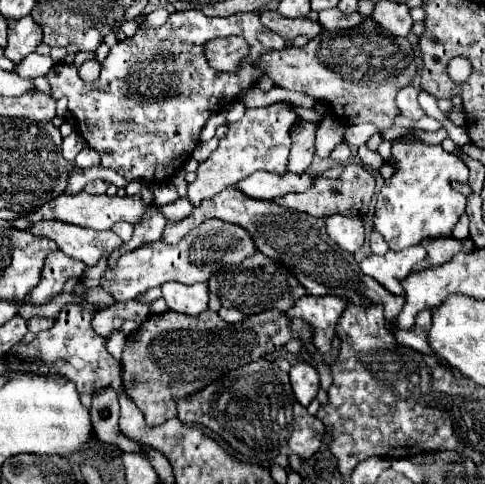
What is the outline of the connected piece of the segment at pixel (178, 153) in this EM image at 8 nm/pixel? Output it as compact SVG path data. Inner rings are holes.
M178 11L162 27L136 31L134 37L112 45L96 81L84 81L78 73L84 59L94 59L96 53L78 53L72 65L58 63L48 73L48 81L52 85L52 97L68 97L68 111L76 131L100 153L102 167L114 169L124 179L162 181L172 177L188 161L208 117L262 77L262 71L254 71L250 63L258 55L282 47L286 47L286 41L262 27L258 13L206 17L200 11ZM230 35L244 37L250 53L240 61L238 71L216 71L206 61L206 43L214 37ZM132 63L142 63L136 73L130 69ZM146 63L154 63L154 71L148 73Z

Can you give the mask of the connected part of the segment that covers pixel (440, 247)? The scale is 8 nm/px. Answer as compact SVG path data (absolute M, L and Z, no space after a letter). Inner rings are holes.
M434 237L434 239L428 239L428 261L432 265L440 265L440 263L446 263L450 261L450 257L456 253L456 245L460 241L456 241L454 237Z

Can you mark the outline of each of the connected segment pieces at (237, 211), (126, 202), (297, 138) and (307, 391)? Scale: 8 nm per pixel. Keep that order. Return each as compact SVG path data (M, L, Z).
M234 187L224 189L222 193L214 195L212 199L204 199L198 207L194 207L192 215L188 219L182 219L178 223L168 223L162 241L166 243L178 243L190 229L200 225L204 219L218 217L226 219L232 223L238 223L254 235L256 247L270 259L278 259L284 263L284 267L290 267L292 275L306 287L310 295L334 295L340 299L346 299L348 303L362 305L364 307L364 297L370 297L374 305L382 305L386 319L390 325L394 325L394 319L398 317L398 311L404 307L404 297L402 295L392 295L386 291L376 279L370 279L370 275L364 275L360 267L356 265L356 259L352 253L342 251L334 241L324 231L324 219L314 219L310 215L302 215L292 209L284 209L272 201L260 201L260 199L250 199L246 195L240 195Z
M80 191L76 195L60 195L56 199L52 199L50 203L42 205L38 211L34 211L32 215L28 217L20 217L16 221L12 221L12 225L16 229L28 229L30 223L34 221L42 221L42 219L56 219L56 221L66 221L66 223L72 223L72 225L78 225L78 227L88 227L88 229L112 229L114 223L118 221L128 221L132 225L138 225L142 223L142 217L144 213L148 211L148 203L140 197L140 195L124 195L124 197L110 197L110 195L88 195L86 191Z
M296 121L292 127L292 151L288 159L290 173L304 173L314 157L314 141L316 141L316 125L308 121Z
M300 361L290 369L290 383L296 399L306 407L318 393L318 387L320 387L318 371L310 363Z

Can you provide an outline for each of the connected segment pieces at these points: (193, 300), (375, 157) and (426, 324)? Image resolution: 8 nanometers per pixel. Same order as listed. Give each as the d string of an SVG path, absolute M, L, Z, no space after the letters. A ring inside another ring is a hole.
M168 281L162 285L162 295L168 303L168 309L178 313L200 315L208 309L208 287L204 283L184 285Z
M362 145L362 147L358 149L358 157L360 157L362 165L368 167L368 169L378 169L378 167L384 163L384 159L382 159L376 151L370 151L366 145Z
M424 309L422 313L416 315L416 323L410 331L400 331L396 325L392 327L394 331L394 337L398 343L414 349L414 351L426 351L426 353L432 353L428 341L426 341L426 335L430 331L430 325L432 325L432 319L430 319L430 311Z

